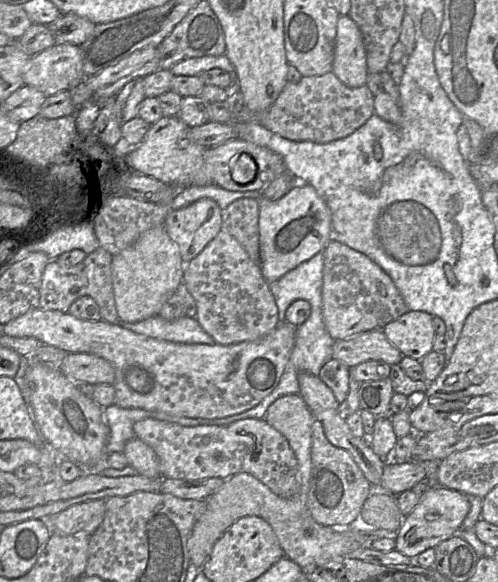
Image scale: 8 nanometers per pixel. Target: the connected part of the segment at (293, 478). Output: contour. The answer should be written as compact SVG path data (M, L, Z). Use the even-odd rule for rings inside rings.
M146 418L133 426L135 437L156 453L162 478L226 480L247 473L265 484L275 495L291 499L300 493L300 474L294 451L287 439L263 419L248 418L229 425L182 426Z

